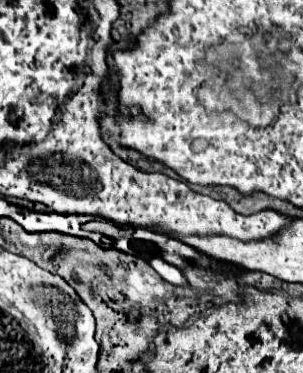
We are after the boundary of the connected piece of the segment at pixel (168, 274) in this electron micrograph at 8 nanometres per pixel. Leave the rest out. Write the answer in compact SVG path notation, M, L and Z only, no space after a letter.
M153 257L153 259L149 259L149 263L153 265L153 269L155 269L167 283L171 283L171 285L181 285L181 287L189 287L187 277L185 277L183 271L177 269L175 265L163 261L161 257Z

